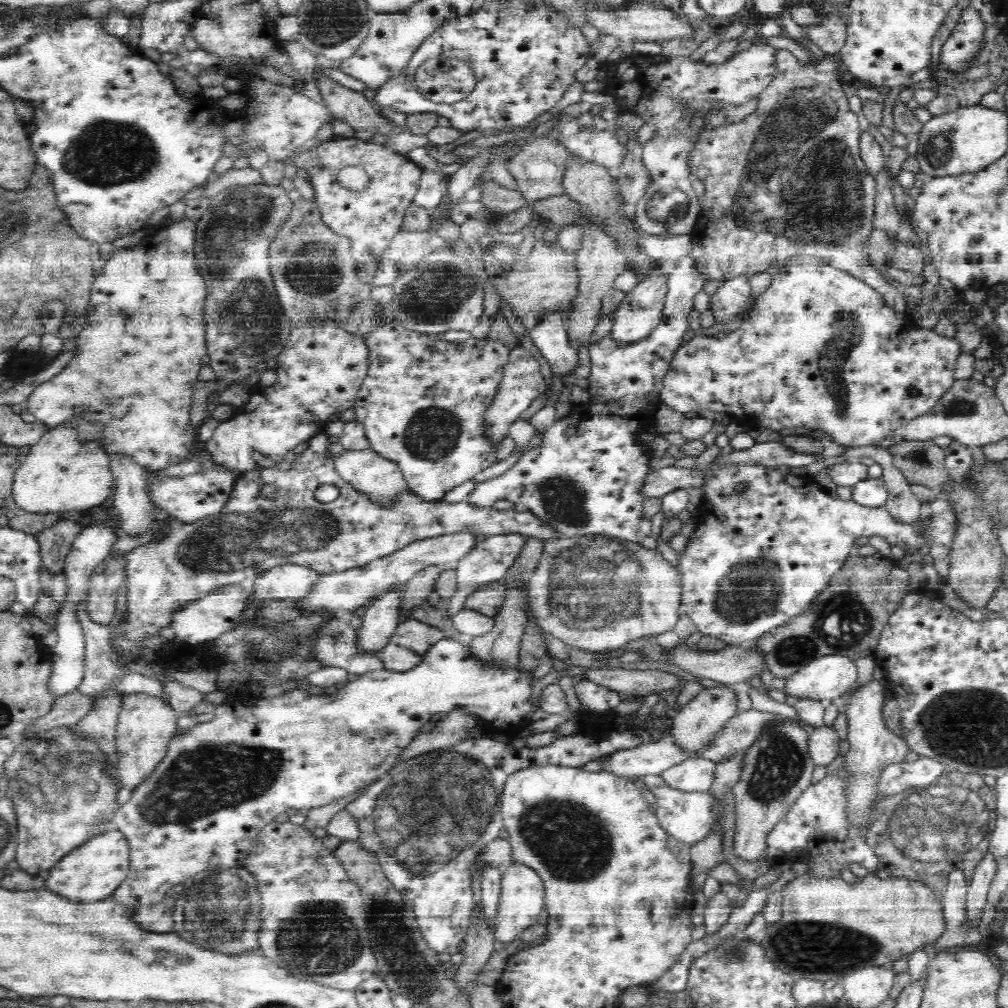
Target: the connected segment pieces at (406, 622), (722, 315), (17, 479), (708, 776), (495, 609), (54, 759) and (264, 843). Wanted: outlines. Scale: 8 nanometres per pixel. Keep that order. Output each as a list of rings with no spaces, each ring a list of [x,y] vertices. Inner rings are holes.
[[[408,618],[401,619],[398,623],[396,630],[390,636],[390,643],[426,654],[436,642],[444,638],[445,635],[435,627],[420,620]]]
[[[743,277],[725,281],[710,298],[711,310],[718,322],[728,324],[734,316],[742,313],[748,306],[752,291],[748,279]]]
[[[73,425],[47,430],[38,444],[31,446],[20,468],[14,470],[11,486],[13,501],[30,514],[60,514],[67,516],[74,510],[107,505],[115,478],[103,450],[90,444],[81,448],[73,438]]]
[[[689,759],[660,771],[662,780],[681,791],[710,789],[716,778],[718,764],[706,759]]]
[[[502,581],[480,585],[464,599],[463,607],[478,610],[483,614],[498,615],[506,600],[507,589]]]
[[[69,727],[43,730],[30,740],[17,739],[17,750],[5,763],[6,773],[10,777],[8,791],[16,797],[18,813],[13,869],[24,874],[46,875],[64,856],[70,854],[86,839],[110,827],[98,822],[102,819],[111,820],[119,802],[116,801],[111,782],[101,772],[102,760],[104,757],[98,753],[98,749],[89,740],[79,740],[77,736],[73,736]]]
[[[289,821],[268,822],[252,841],[240,866],[255,877],[260,892],[262,910],[259,912],[257,946],[274,963],[290,970],[296,977],[354,991],[360,982],[374,974],[376,966],[368,942],[367,921],[363,915],[366,903],[357,884],[348,878],[340,861],[321,842],[300,825]]]

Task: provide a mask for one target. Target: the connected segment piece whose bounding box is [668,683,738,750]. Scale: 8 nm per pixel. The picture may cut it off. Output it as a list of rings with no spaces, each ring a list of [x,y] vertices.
[[[716,684],[712,688],[702,688],[692,700],[675,713],[668,724],[669,729],[676,733],[676,739],[683,748],[696,750],[716,732],[736,712],[736,690],[726,684]]]

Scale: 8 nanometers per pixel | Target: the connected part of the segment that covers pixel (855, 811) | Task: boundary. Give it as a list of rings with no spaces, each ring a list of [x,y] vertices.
[[[873,680],[862,682],[862,684],[854,684],[839,699],[840,709],[846,714],[847,722],[847,739],[850,743],[850,751],[846,754],[845,762],[852,770],[854,775],[854,784],[848,788],[850,793],[850,819],[854,823],[868,823],[867,806],[873,795],[873,778],[875,774],[892,764],[892,762],[902,762],[905,756],[910,753],[911,747],[903,737],[896,736],[884,721],[884,706],[890,699],[885,683]]]

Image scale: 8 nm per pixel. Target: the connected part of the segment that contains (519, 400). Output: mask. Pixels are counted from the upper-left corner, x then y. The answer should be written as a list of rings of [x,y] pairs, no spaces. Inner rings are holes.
[[[522,347],[516,348],[509,353],[509,361],[505,366],[499,385],[494,391],[491,401],[483,408],[482,419],[483,438],[489,444],[489,448],[500,448],[500,444],[510,436],[510,430],[514,424],[522,418],[524,410],[530,406],[532,400],[544,393],[543,377],[539,371],[539,363],[529,352]]]

